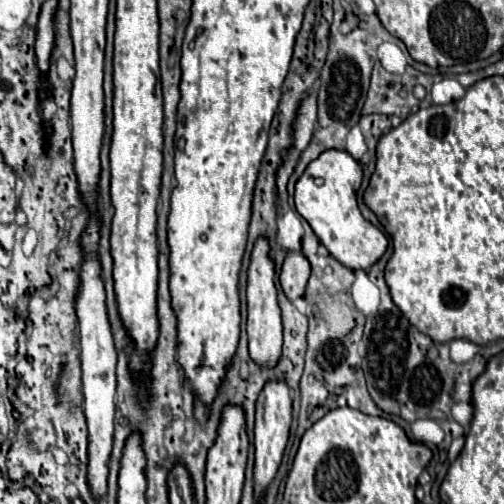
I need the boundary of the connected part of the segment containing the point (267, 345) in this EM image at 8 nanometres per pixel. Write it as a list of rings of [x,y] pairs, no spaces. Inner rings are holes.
[[[258,237],[254,243],[254,251],[248,267],[248,341],[250,341],[250,357],[258,365],[276,365],[282,349],[282,319],[278,305],[278,289],[274,283],[276,267],[270,257],[270,243],[266,237]]]

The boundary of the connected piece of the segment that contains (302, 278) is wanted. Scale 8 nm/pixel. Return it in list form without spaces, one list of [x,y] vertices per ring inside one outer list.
[[[302,251],[288,253],[280,271],[280,283],[290,301],[304,295],[308,277],[310,277],[310,263],[304,257],[304,253]]]

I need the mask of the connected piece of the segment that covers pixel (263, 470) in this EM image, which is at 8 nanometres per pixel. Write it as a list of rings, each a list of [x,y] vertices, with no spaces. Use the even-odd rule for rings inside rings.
[[[272,379],[264,385],[258,403],[256,403],[256,427],[254,427],[254,445],[256,445],[256,465],[254,465],[254,481],[256,481],[256,497],[260,499],[264,489],[272,483],[286,443],[288,443],[288,431],[292,421],[292,397],[290,387],[282,379]]]

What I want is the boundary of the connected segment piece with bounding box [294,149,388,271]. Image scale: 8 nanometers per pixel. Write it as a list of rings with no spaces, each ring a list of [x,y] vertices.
[[[324,151],[314,159],[304,175],[296,183],[296,209],[310,223],[312,231],[318,235],[320,243],[330,251],[334,259],[352,271],[368,271],[388,249],[386,235],[366,221],[358,209],[356,191],[362,183],[362,167],[346,151]]]

